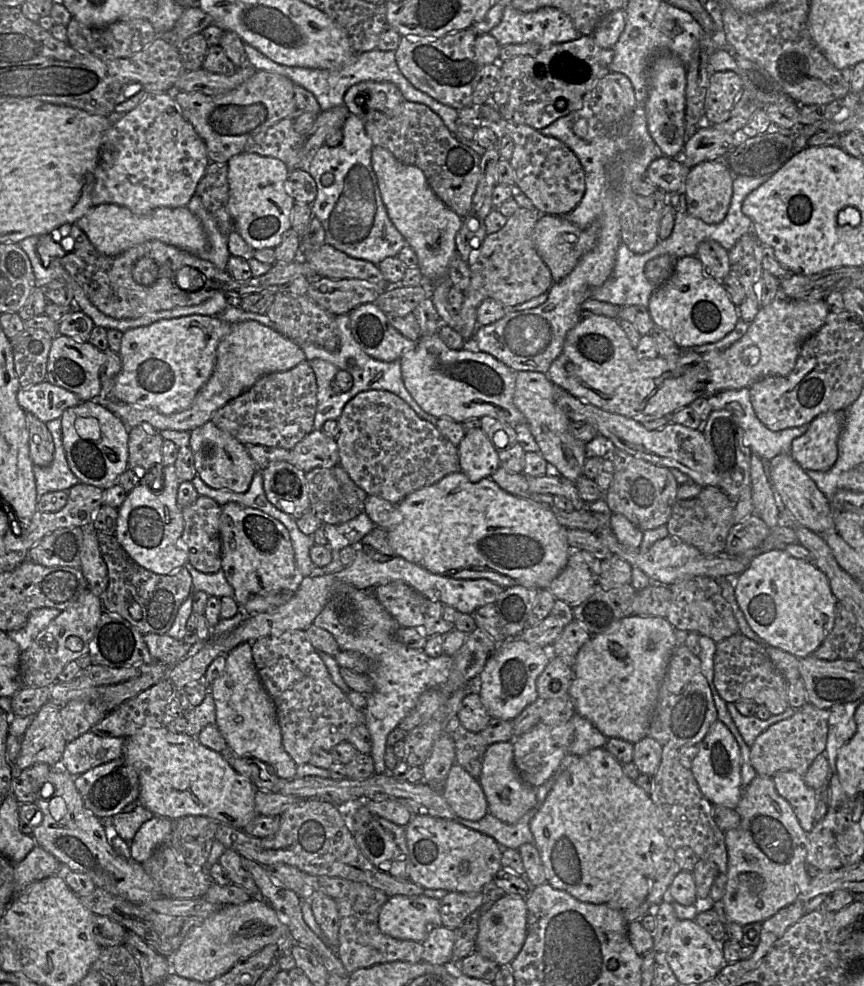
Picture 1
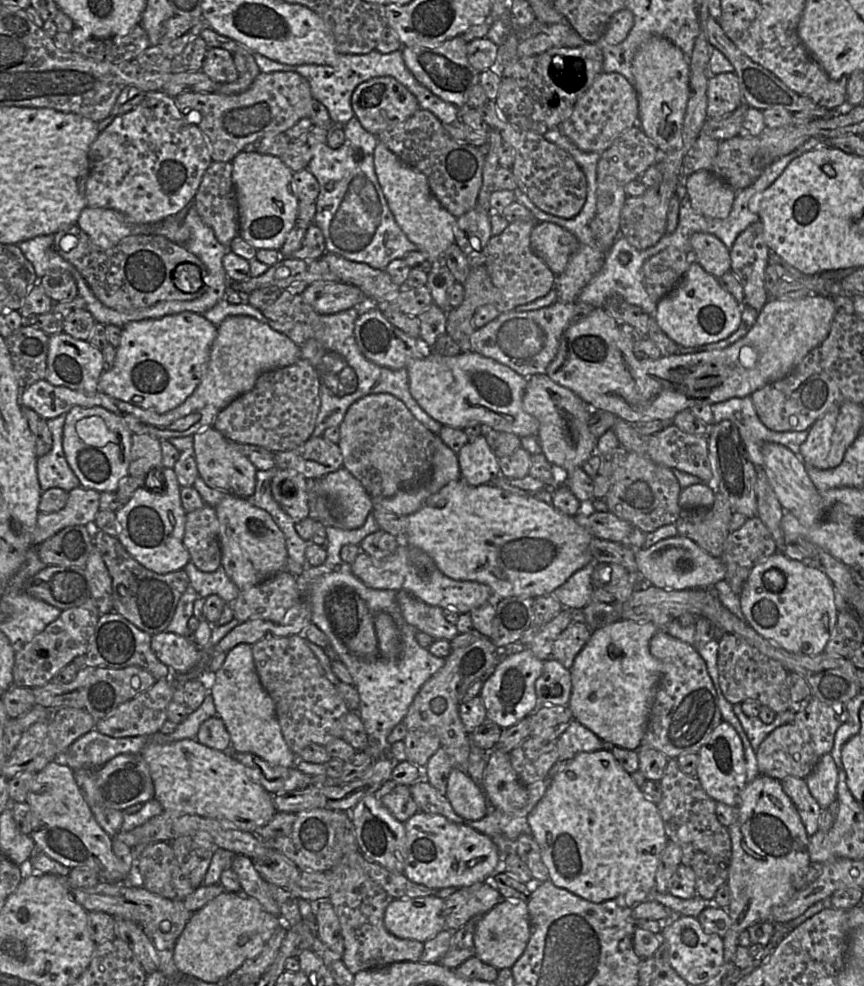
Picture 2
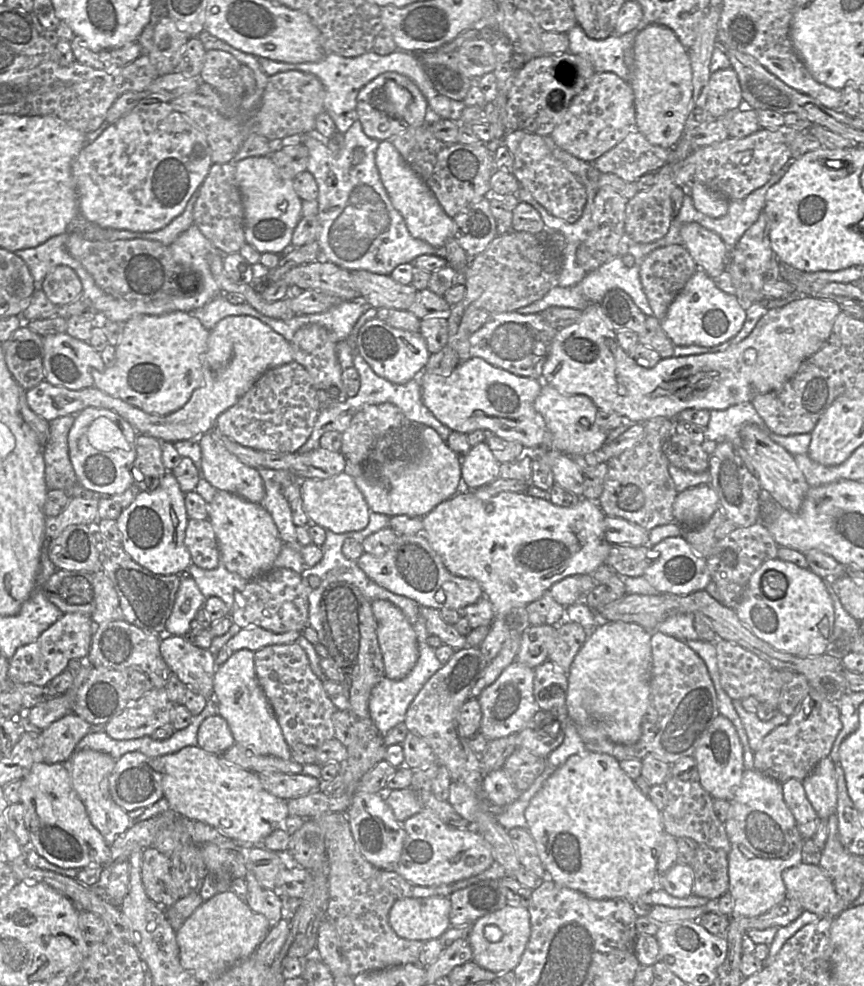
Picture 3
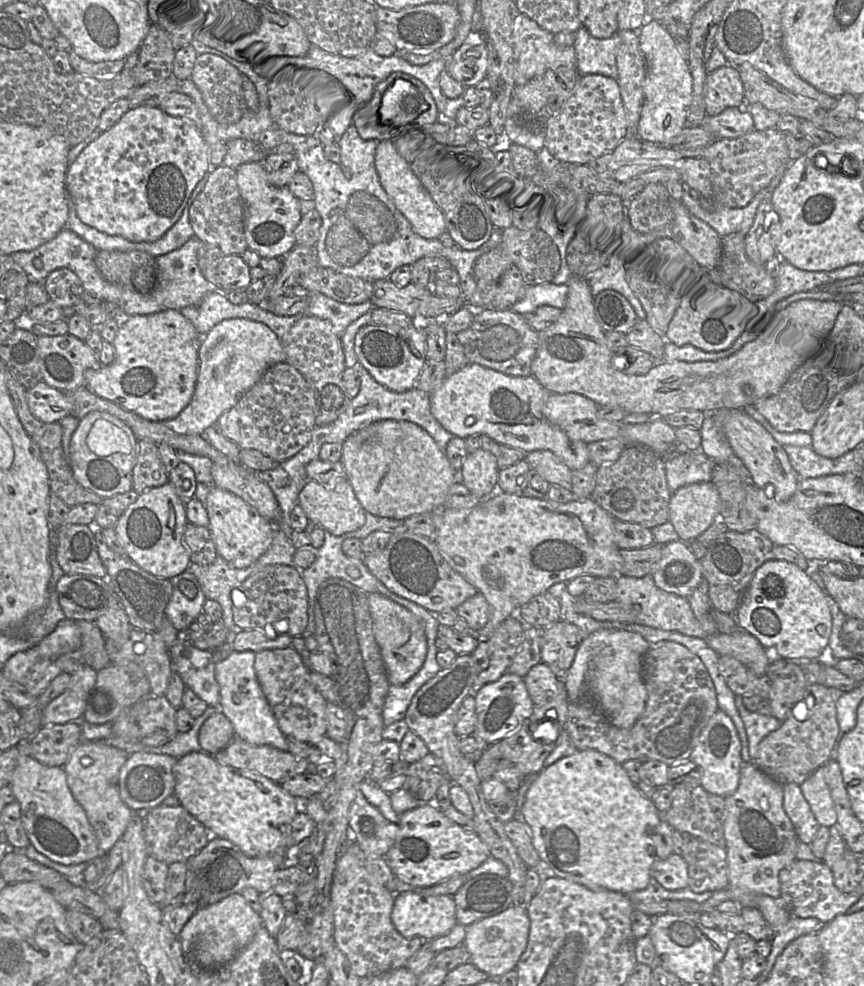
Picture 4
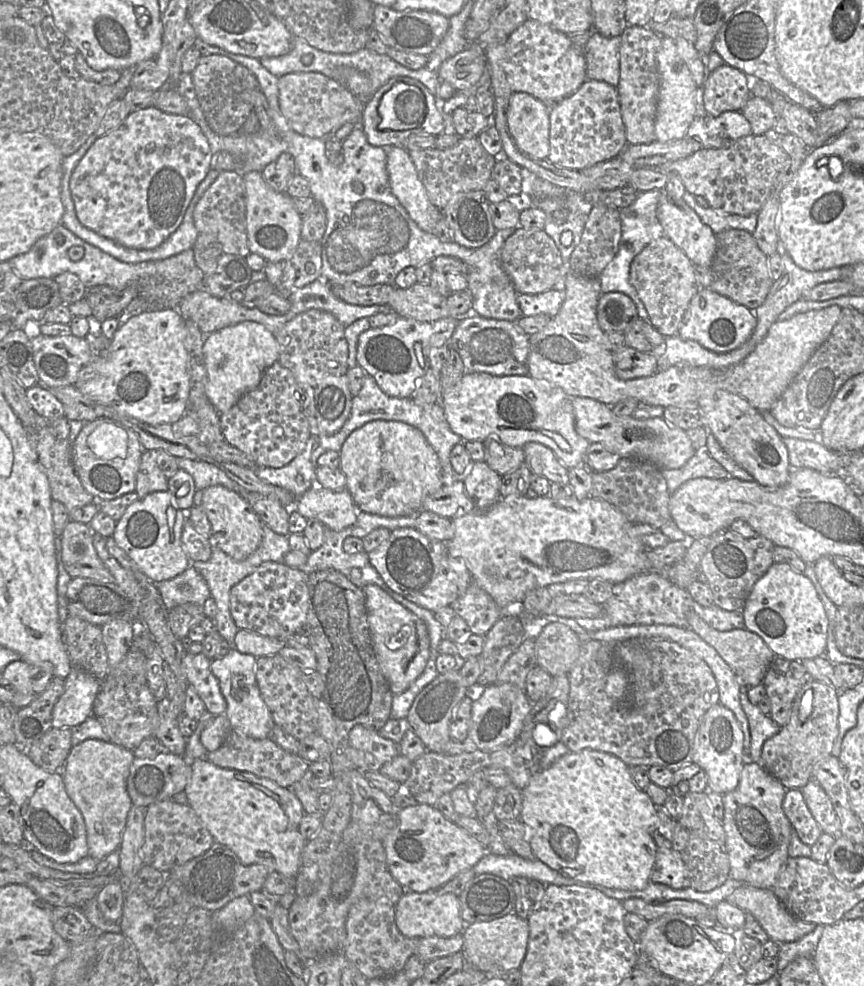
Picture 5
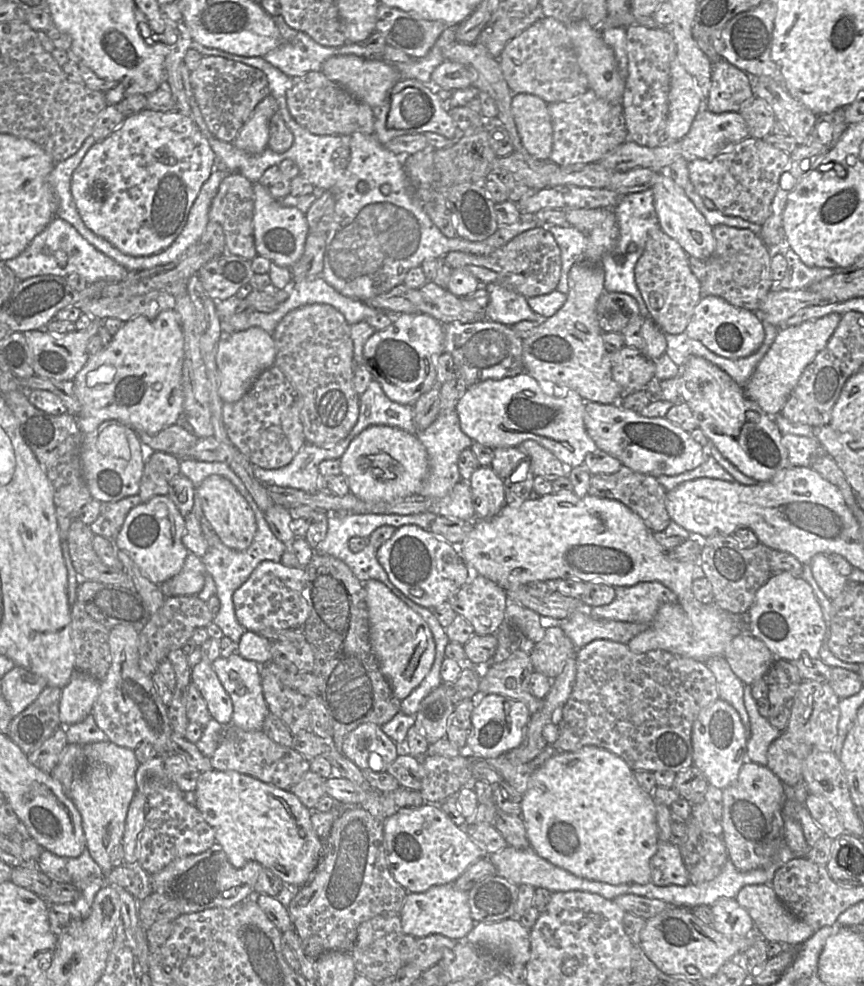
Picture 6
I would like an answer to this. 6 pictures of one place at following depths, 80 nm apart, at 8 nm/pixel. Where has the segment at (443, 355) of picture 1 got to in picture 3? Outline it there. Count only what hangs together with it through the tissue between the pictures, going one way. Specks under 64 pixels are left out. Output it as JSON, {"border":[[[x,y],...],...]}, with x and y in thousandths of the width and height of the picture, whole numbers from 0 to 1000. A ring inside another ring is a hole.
{"border":[[[545,362],[519,381],[488,377],[484,381],[490,410],[501,422],[522,437],[542,441],[551,436],[566,436],[574,442],[602,449],[616,456],[634,455],[638,440],[617,410],[627,395],[627,385],[595,380]]]}

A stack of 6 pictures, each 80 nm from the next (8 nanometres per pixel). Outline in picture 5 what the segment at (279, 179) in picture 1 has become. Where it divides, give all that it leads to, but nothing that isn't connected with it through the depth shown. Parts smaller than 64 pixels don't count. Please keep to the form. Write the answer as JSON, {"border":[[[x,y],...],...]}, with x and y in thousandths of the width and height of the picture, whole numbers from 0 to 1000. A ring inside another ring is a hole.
{"border":[[[303,174],[281,176],[285,205],[285,234],[289,256],[300,258],[308,265],[329,266],[337,262],[348,244],[350,218],[344,214],[339,201],[331,195],[319,195],[306,184]]]}

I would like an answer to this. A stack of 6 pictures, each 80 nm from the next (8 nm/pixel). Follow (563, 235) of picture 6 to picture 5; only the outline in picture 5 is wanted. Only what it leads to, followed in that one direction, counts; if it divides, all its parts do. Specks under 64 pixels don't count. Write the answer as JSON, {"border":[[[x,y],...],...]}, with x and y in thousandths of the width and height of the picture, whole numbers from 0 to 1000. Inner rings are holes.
{"border":[[[605,172],[605,181],[606,181],[606,202],[609,203],[609,207],[617,208],[619,210],[625,211],[632,217],[632,225],[628,233],[641,243],[642,247],[647,252],[650,259],[650,270],[648,274],[648,278],[646,279],[646,283],[641,289],[641,293],[646,295],[654,295],[655,289],[655,280],[660,275],[660,261],[666,253],[666,251],[671,246],[675,232],[679,223],[681,209],[677,204],[676,198],[666,195],[661,192],[656,192],[642,187],[639,187],[632,183],[628,183],[615,174],[609,174],[611,178],[608,177]],[[648,211],[655,211],[659,215],[657,219],[652,224],[645,224],[640,220],[640,215]],[[653,234],[661,234],[663,237],[662,246],[659,249],[653,249],[648,240]]]}

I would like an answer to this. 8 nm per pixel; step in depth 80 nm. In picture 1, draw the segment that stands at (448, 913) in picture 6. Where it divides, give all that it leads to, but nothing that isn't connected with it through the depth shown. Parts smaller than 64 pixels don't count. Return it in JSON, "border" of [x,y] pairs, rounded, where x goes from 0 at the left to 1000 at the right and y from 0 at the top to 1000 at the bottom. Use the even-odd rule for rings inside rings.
{"border":[[[493,908],[453,909],[441,920],[438,930],[438,939],[441,945],[464,953],[490,955],[501,942],[510,938],[509,913]]]}

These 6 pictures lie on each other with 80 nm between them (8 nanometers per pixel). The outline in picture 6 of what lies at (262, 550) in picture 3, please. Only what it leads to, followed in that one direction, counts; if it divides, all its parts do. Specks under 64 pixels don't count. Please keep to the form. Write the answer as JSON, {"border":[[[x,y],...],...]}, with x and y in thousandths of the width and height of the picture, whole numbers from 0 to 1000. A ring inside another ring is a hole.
{"border":[[[243,482],[234,488],[228,497],[236,523],[256,550],[270,558],[286,557],[297,538],[296,525],[289,512],[270,490],[258,483]]]}

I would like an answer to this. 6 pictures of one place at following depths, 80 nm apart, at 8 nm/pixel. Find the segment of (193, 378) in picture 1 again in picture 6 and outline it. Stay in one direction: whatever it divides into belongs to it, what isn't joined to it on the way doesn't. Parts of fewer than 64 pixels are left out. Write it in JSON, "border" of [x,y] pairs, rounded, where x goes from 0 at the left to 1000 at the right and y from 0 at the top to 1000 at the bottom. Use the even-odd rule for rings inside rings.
{"border":[[[201,314],[186,315],[177,323],[167,319],[155,320],[142,327],[127,348],[112,358],[103,360],[98,370],[83,385],[87,401],[93,409],[93,418],[87,423],[94,439],[103,440],[124,426],[140,428],[157,438],[174,441],[206,429],[212,422],[213,410],[212,367],[212,339]]]}

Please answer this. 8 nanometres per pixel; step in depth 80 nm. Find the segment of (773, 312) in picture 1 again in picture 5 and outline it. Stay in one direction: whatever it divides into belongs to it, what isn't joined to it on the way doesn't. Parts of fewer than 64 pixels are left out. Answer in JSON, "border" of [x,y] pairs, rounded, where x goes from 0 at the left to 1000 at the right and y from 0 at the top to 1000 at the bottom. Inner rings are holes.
{"border":[[[660,274],[655,280],[654,296],[655,301],[647,316],[627,335],[612,342],[611,380],[617,384],[632,385],[648,392],[659,402],[684,404],[703,412],[711,412],[723,404],[735,404],[741,410],[751,412],[807,414],[808,405],[814,399],[837,395],[858,402],[878,417],[890,417],[947,352],[958,344],[975,316],[975,312],[965,309],[925,317],[909,326],[898,326],[875,353],[856,368],[844,373],[777,370],[770,375],[760,375],[750,382],[719,385],[712,379],[709,358],[705,354],[701,338],[694,333],[690,320],[692,304],[697,299],[692,281],[676,281]]]}

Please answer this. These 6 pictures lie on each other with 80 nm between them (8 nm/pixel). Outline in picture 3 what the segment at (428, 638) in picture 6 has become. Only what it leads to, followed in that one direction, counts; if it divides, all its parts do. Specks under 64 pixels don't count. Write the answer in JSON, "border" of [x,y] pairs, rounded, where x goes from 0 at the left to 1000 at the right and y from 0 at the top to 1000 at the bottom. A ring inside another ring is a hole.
{"border":[[[433,609],[429,617],[436,632],[446,686],[463,690],[472,685],[484,669],[481,642],[465,620],[453,611]]]}

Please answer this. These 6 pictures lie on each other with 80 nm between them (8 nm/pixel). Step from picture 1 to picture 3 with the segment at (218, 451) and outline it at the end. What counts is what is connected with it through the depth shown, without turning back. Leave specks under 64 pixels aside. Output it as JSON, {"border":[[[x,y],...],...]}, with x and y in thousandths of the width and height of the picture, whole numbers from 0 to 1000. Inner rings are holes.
{"border":[[[243,438],[234,440],[228,447],[234,460],[231,485],[234,484],[241,488],[251,498],[262,498],[299,511],[304,507],[307,493],[299,476],[281,471]]]}

